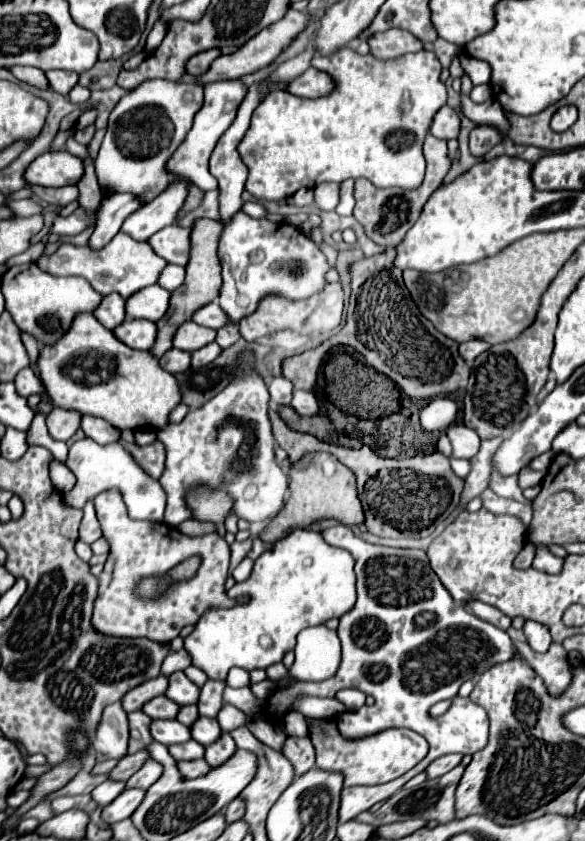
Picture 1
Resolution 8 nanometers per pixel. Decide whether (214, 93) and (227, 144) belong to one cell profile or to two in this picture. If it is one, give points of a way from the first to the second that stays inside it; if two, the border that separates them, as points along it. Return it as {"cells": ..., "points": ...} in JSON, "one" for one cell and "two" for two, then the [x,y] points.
{"cells":"two","points":[[218,183],[208,167],[210,153],[213,153],[221,134],[235,121],[240,101],[243,101],[244,93],[247,93],[248,87]]}

